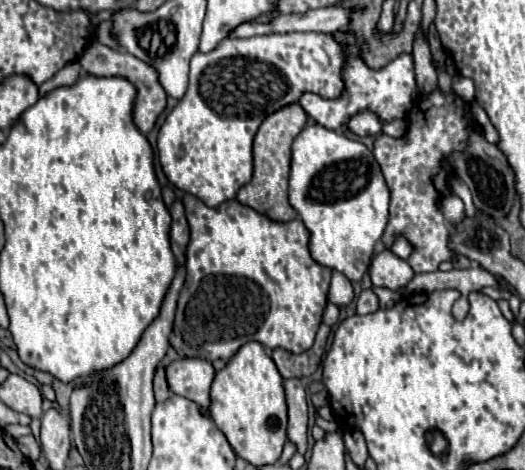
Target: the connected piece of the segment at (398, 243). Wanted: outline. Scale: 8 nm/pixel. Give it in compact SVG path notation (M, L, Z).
M396 235L394 243L390 245L390 251L406 261L410 257L410 253L412 253L412 247L410 247L410 243L408 243L408 239L404 235Z

